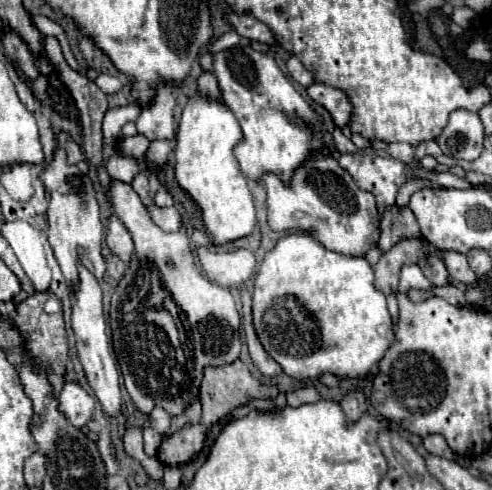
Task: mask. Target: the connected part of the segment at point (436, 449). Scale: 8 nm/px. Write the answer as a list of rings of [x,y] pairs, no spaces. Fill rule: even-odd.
[[[427,435],[423,437],[423,447],[431,453],[431,455],[439,455],[439,457],[445,457],[445,459],[455,459],[457,455],[449,449],[447,441],[439,435]]]

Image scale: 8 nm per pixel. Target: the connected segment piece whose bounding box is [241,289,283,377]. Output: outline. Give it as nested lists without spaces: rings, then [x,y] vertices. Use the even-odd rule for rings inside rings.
[[[245,289],[241,293],[241,303],[243,303],[243,331],[245,331],[245,339],[247,339],[247,347],[249,347],[249,355],[253,365],[261,371],[261,375],[265,377],[277,377],[283,373],[283,369],[279,367],[279,363],[263,349],[263,345],[259,343],[255,329],[251,325],[251,293]]]

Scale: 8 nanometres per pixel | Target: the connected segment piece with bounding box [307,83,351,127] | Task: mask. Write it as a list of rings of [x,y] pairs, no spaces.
[[[313,83],[313,85],[307,87],[307,95],[309,95],[315,103],[323,105],[323,107],[331,113],[333,123],[335,123],[337,127],[343,127],[343,125],[349,123],[351,103],[349,103],[349,99],[347,99],[347,95],[345,95],[343,91],[333,89],[333,87],[329,87],[329,85],[323,85],[323,83]]]

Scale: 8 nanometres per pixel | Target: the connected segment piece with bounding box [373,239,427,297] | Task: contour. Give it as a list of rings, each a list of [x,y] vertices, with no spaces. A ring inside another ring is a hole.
[[[403,239],[403,241],[399,241],[387,253],[381,255],[377,265],[373,265],[375,287],[385,297],[389,297],[391,293],[397,293],[399,269],[405,263],[417,263],[425,255],[427,255],[425,241],[421,241],[421,239]]]

